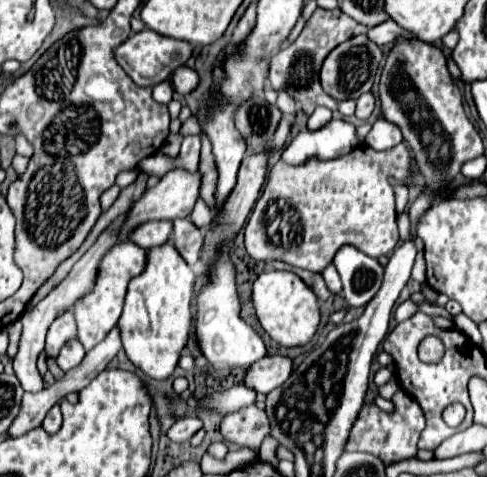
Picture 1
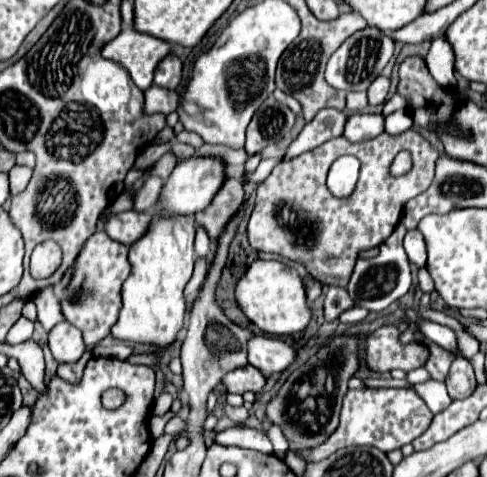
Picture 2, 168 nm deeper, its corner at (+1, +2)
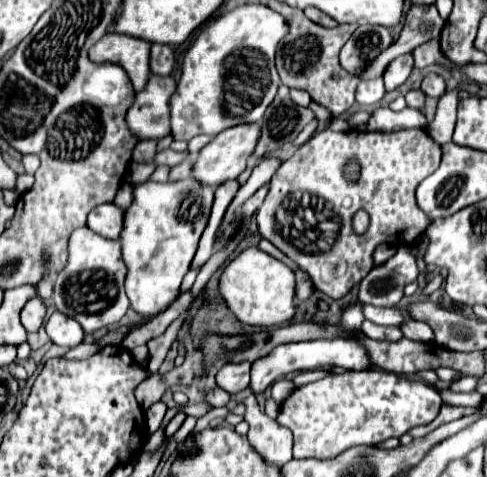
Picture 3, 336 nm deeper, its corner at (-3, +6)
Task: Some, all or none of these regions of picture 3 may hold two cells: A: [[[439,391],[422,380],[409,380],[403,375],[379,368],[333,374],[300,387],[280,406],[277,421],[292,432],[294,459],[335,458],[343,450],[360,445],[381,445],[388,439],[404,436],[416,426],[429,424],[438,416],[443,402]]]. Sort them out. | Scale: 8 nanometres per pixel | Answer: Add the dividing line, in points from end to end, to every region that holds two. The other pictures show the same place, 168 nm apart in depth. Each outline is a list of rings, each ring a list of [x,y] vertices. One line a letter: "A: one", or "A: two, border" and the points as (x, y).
A: one

